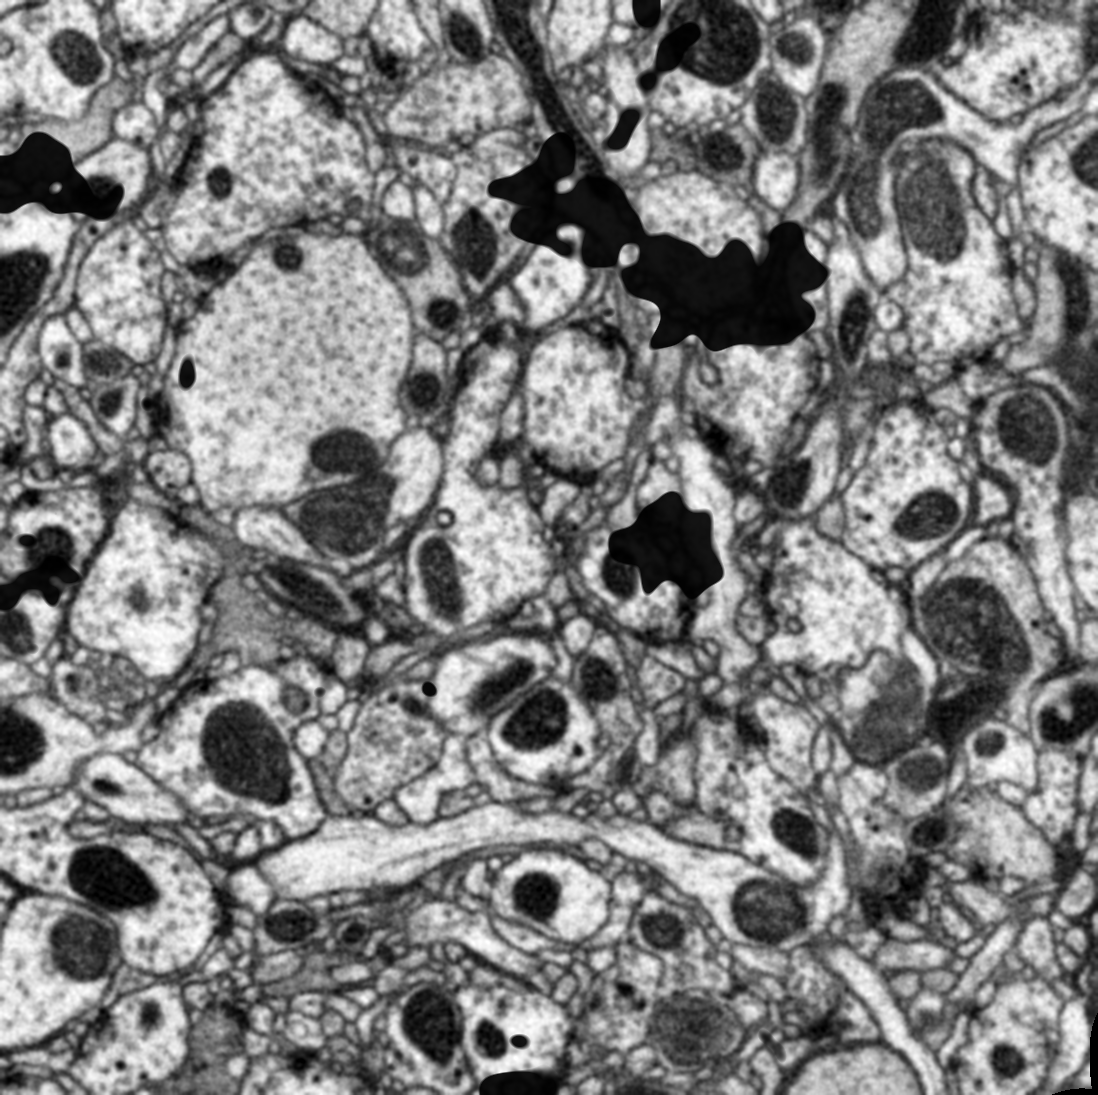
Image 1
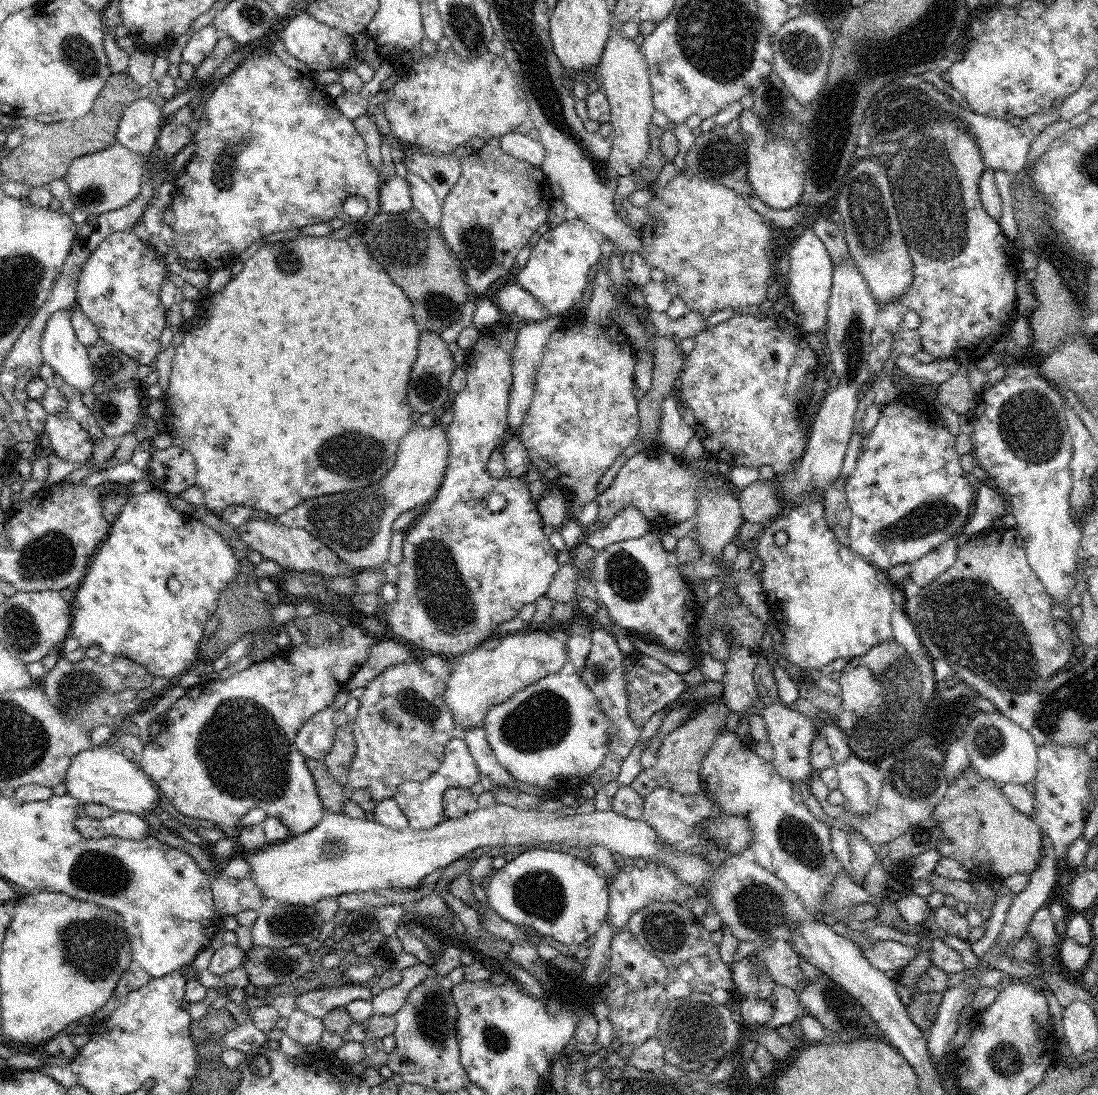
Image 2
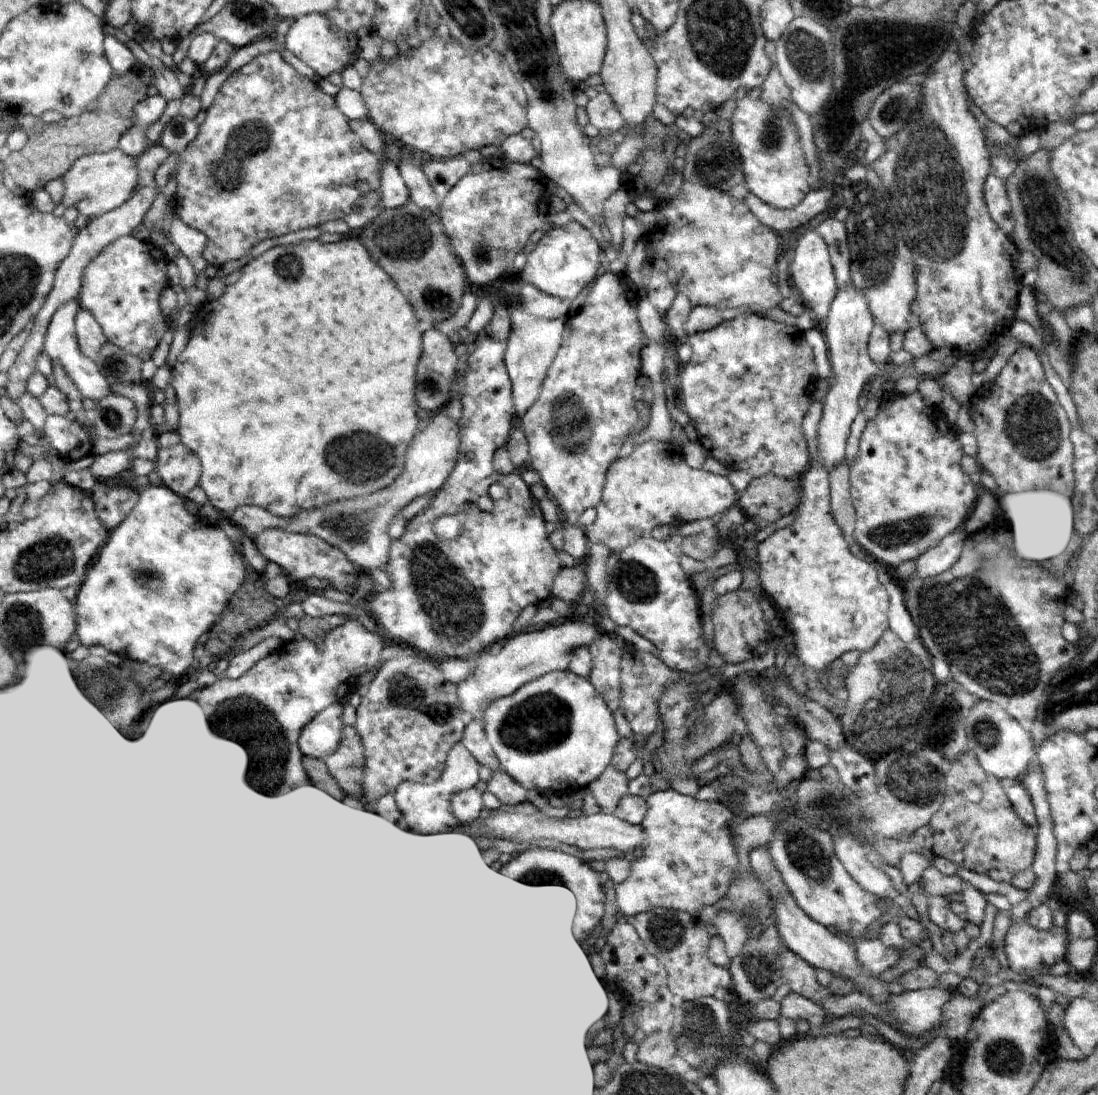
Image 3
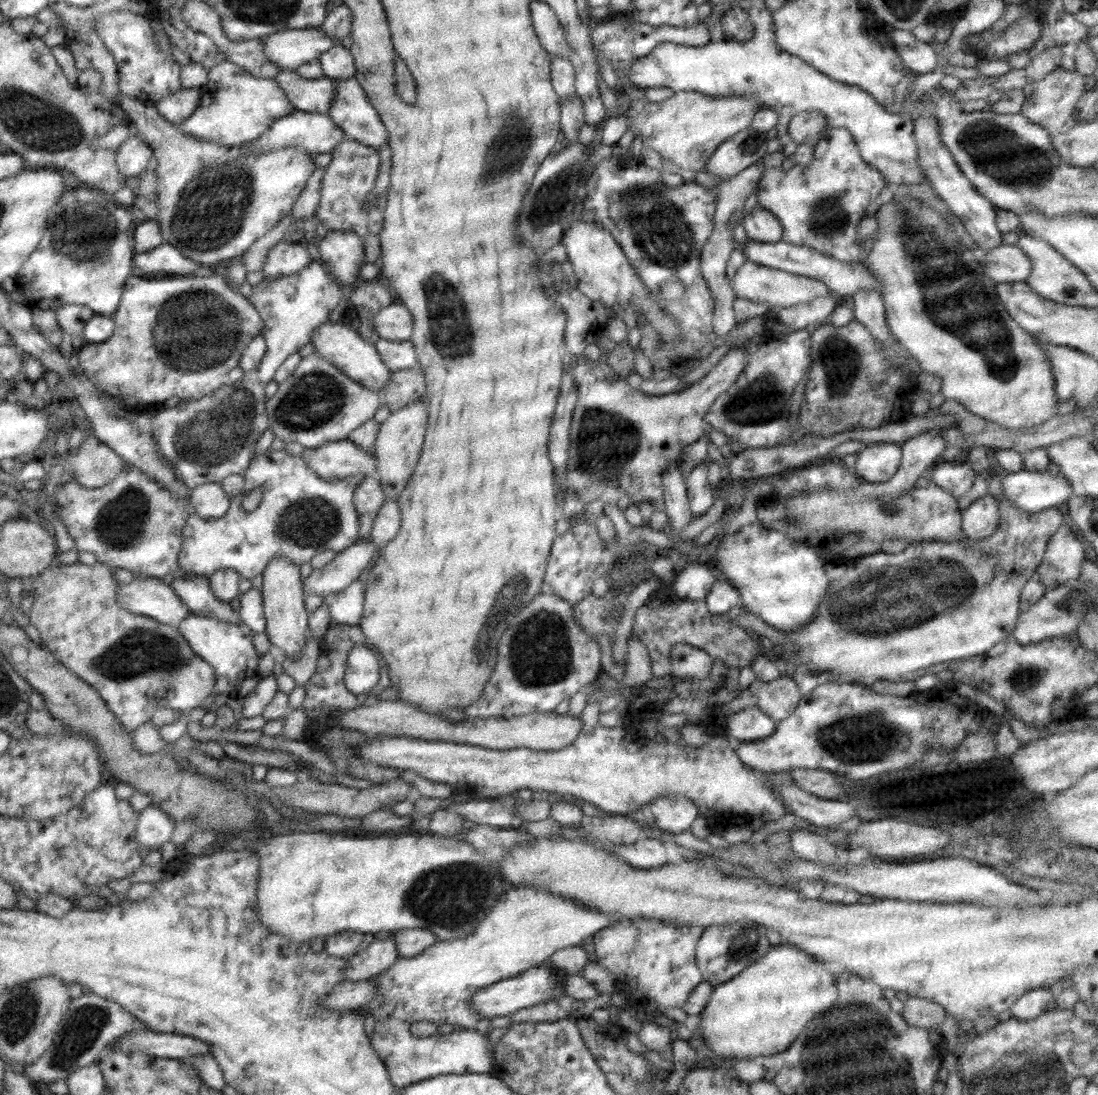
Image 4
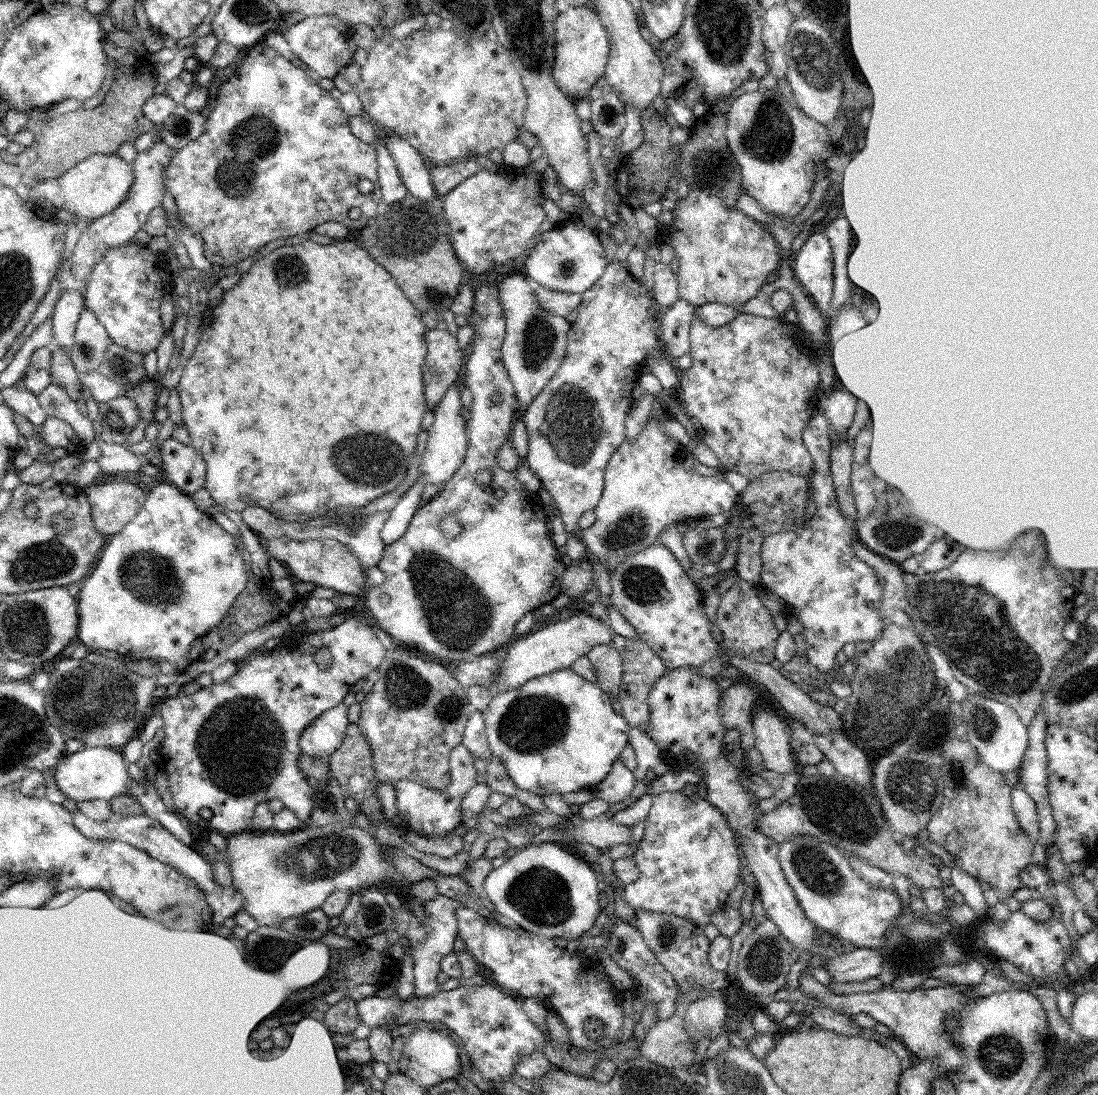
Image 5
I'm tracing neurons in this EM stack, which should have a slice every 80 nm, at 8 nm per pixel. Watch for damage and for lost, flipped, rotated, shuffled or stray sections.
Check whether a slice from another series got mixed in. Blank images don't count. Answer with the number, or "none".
4

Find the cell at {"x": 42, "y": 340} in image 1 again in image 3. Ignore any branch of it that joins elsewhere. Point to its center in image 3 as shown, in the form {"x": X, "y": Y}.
{"x": 61, "y": 344}

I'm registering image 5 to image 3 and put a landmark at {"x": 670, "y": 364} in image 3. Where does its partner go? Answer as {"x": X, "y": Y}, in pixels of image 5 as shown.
{"x": 670, "y": 364}

